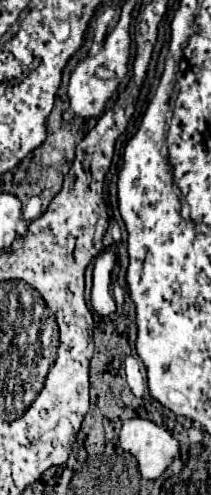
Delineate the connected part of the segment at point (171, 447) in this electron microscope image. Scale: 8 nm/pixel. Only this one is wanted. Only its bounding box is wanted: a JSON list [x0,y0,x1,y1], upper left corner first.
[119,417,179,478]

